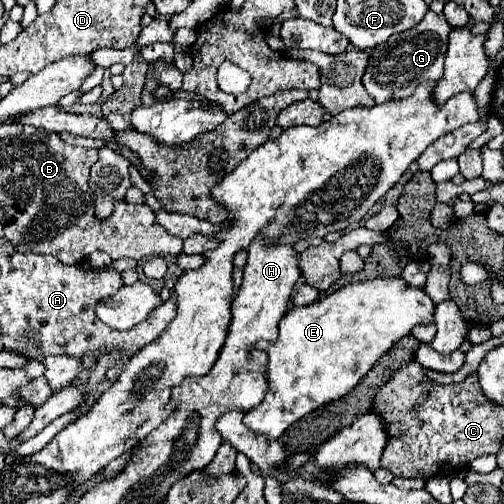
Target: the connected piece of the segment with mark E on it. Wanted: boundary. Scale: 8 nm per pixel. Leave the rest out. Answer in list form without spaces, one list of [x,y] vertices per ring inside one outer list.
[[[374,278],[358,284],[348,284],[346,288],[332,292],[326,298],[320,298],[308,306],[292,306],[278,324],[278,338],[274,342],[260,340],[256,350],[268,354],[266,376],[268,392],[260,406],[246,412],[244,424],[268,440],[280,438],[280,434],[290,428],[296,420],[320,408],[322,404],[334,402],[348,394],[358,380],[374,366],[374,362],[392,348],[394,342],[408,336],[416,324],[432,322],[434,302],[422,288],[408,288],[402,278]]]

